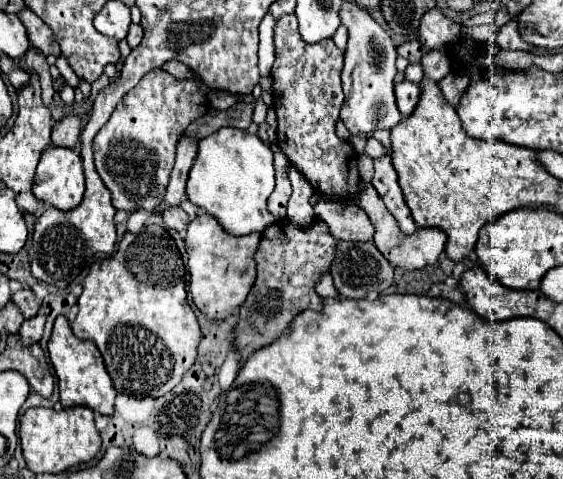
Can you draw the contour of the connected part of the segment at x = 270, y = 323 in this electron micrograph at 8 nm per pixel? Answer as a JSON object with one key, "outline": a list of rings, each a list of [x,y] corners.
{"outline":[[[284,218],[276,220],[262,232],[262,242],[256,252],[258,278],[254,282],[258,296],[254,296],[252,286],[246,302],[238,310],[238,324],[234,328],[236,338],[232,348],[240,354],[240,364],[244,364],[256,350],[276,342],[296,314],[324,308],[324,298],[316,292],[316,282],[330,272],[338,242],[340,240],[330,234],[328,224],[320,218],[306,228]]]}

